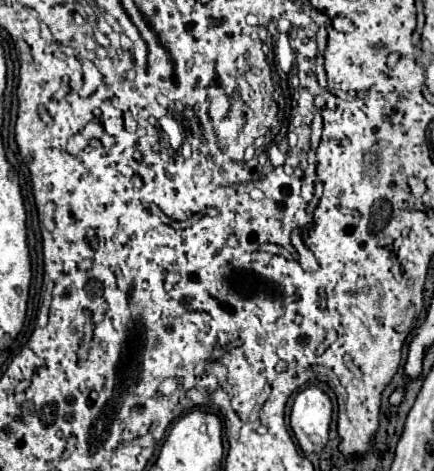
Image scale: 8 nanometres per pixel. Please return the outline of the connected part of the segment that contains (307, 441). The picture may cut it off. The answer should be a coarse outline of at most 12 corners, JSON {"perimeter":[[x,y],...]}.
{"perimeter":[[315,384],[291,408],[291,430],[305,454],[329,438],[331,398]]}

